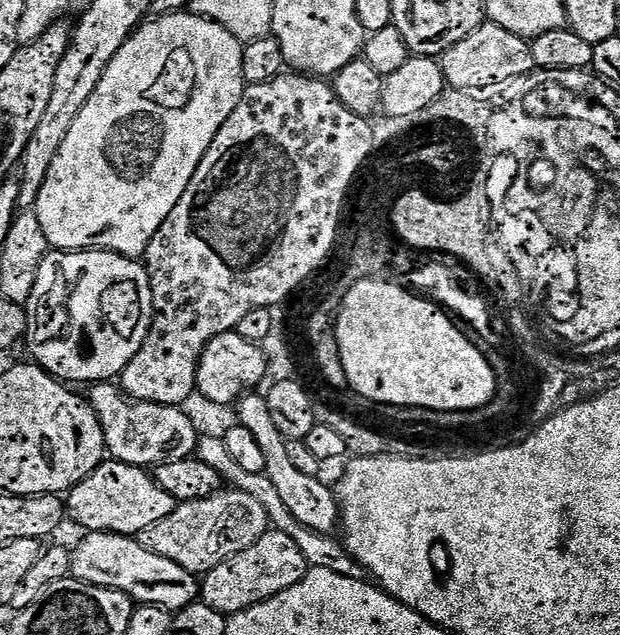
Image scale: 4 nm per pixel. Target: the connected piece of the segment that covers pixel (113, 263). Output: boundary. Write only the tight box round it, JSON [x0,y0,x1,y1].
[28,251,154,386]

